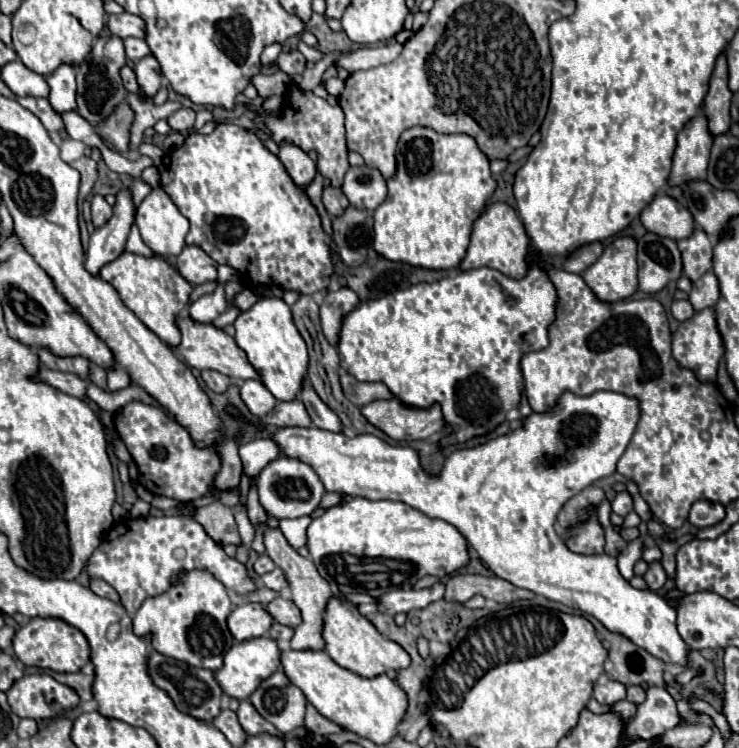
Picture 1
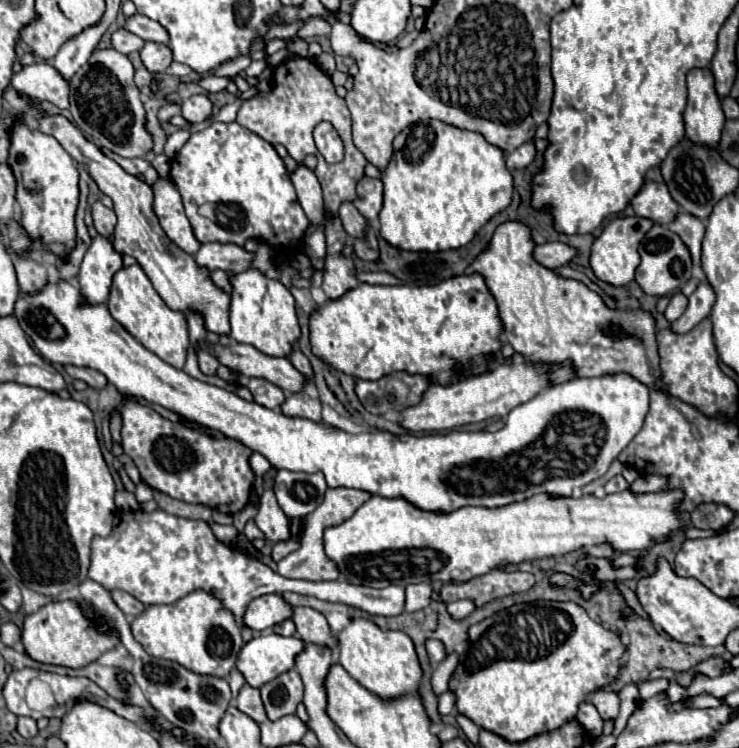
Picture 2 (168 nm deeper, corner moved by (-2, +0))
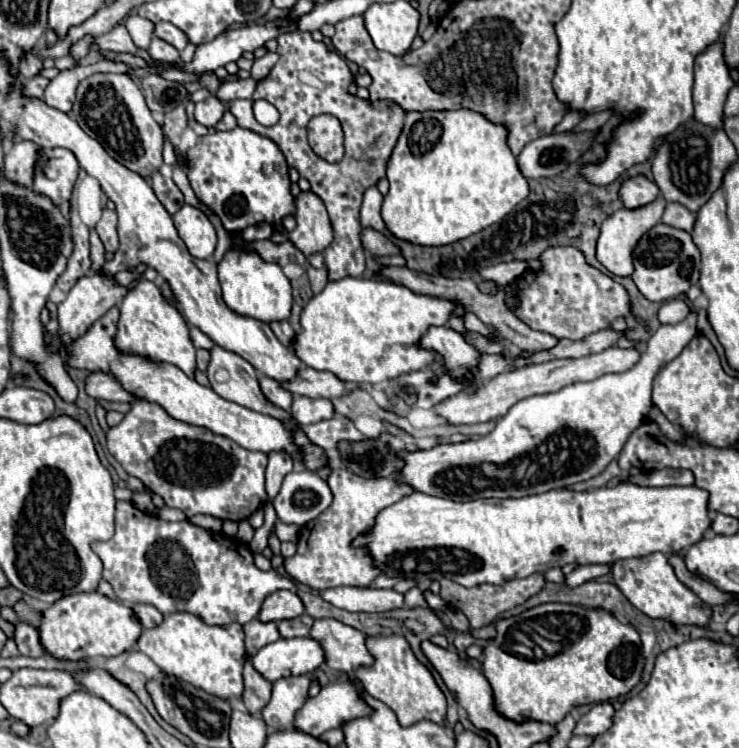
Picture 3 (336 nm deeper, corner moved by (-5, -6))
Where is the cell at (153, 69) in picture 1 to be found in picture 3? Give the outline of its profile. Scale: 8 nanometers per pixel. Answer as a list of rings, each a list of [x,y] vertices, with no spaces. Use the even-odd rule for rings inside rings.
[[[158,37],[152,39],[148,53],[152,55],[152,59],[156,59],[160,63],[172,63],[172,61],[176,61],[180,57],[180,53],[178,53],[178,49],[174,45],[170,45],[170,43],[166,43],[164,39],[158,39]]]

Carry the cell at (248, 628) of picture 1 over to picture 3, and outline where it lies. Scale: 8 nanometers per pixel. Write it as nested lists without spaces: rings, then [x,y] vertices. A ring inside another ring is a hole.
[[[276,591],[270,597],[266,597],[260,619],[262,621],[282,621],[282,619],[294,619],[304,613],[304,603],[294,591]]]

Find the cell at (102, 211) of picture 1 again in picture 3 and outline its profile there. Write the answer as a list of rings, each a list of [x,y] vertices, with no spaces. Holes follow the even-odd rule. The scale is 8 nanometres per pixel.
[[[110,209],[102,211],[102,219],[96,223],[96,233],[104,243],[104,249],[114,253],[118,249],[118,233],[116,233],[116,213]]]

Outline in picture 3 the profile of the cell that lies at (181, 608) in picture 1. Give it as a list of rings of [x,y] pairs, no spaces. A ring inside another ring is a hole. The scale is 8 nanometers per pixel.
[[[172,613],[164,623],[154,629],[144,629],[138,647],[146,653],[166,675],[174,675],[210,695],[232,701],[240,699],[244,691],[242,665],[244,665],[244,631],[242,625],[210,627],[190,613]]]

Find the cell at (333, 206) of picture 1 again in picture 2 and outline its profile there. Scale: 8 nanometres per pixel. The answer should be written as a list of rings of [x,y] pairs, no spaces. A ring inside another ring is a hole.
[[[345,201],[345,203],[339,207],[339,219],[341,219],[341,223],[343,223],[343,229],[345,229],[351,237],[363,237],[365,227],[367,227],[367,221],[365,221],[365,217],[353,207],[353,203]]]

